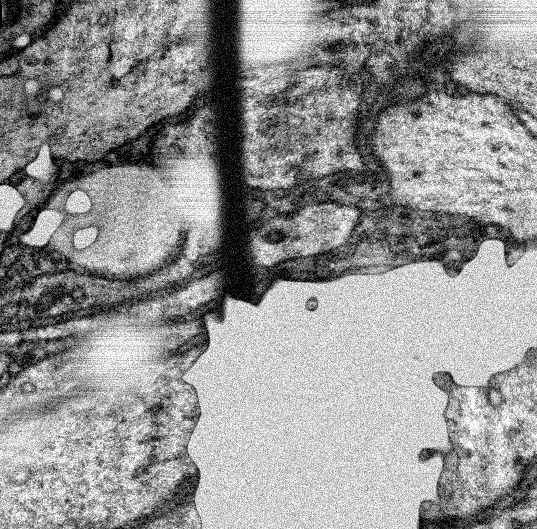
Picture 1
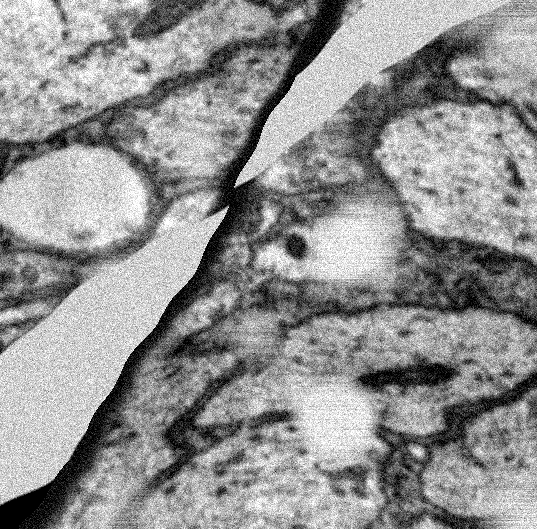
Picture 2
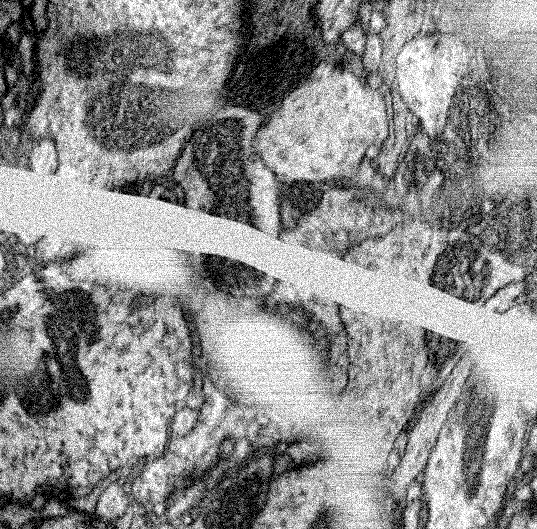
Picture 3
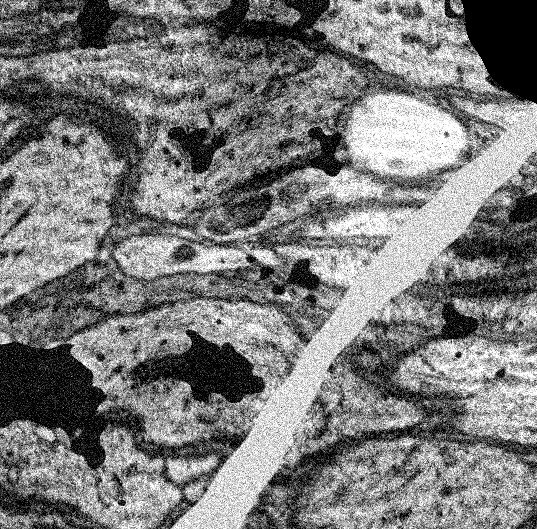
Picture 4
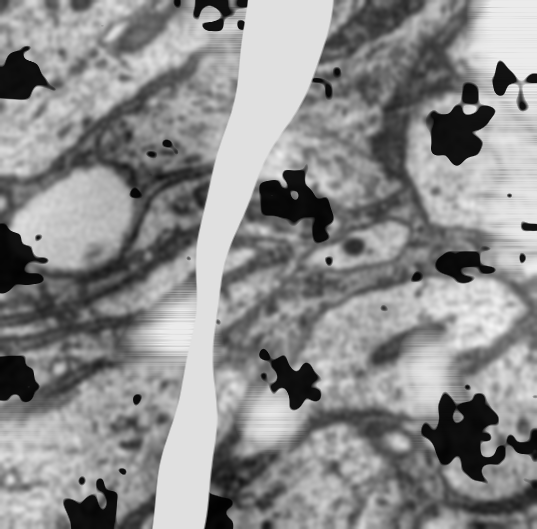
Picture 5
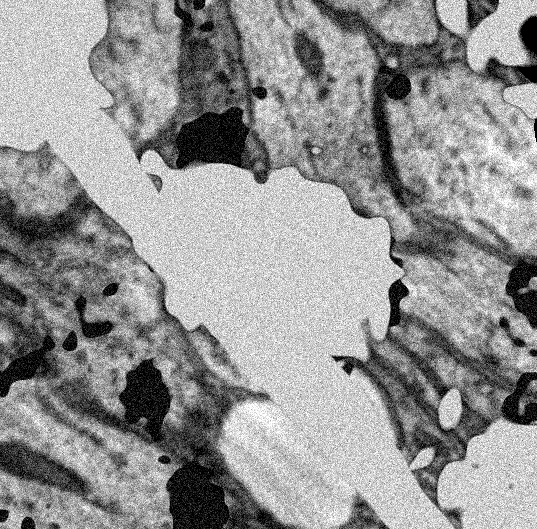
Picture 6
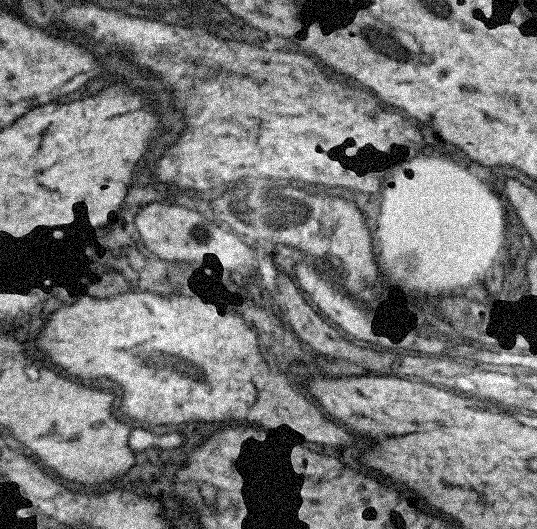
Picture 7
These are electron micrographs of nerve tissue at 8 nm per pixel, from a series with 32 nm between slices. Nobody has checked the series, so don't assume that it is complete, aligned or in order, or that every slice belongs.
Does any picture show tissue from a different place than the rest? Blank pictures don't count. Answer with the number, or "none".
3

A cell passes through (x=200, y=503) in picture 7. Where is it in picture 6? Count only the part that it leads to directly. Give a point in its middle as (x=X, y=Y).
(x=477, y=160)

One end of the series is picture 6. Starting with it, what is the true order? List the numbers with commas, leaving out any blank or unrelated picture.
6, 1, 2, 5, 7, 4

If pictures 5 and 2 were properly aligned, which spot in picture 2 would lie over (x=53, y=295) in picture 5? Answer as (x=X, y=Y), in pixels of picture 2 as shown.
(x=39, y=274)

